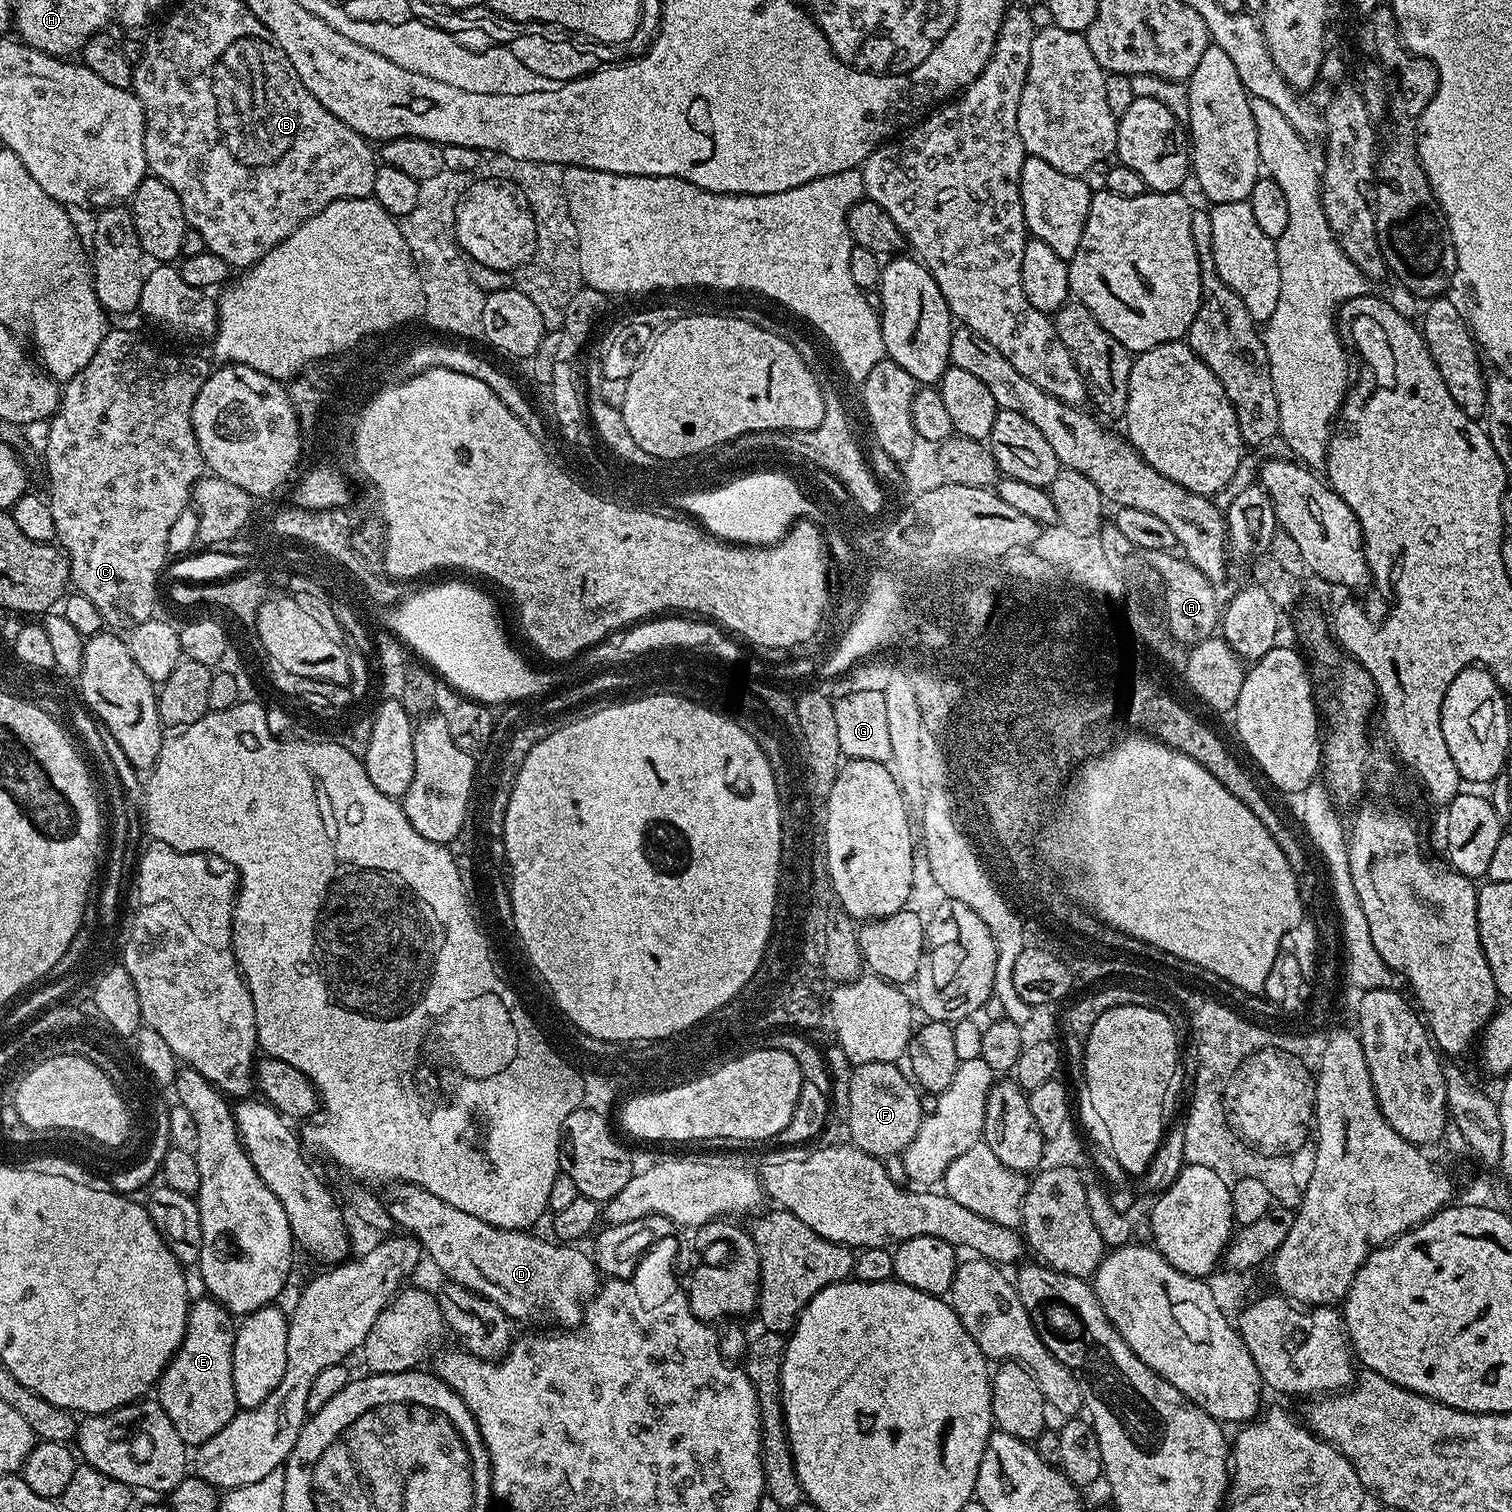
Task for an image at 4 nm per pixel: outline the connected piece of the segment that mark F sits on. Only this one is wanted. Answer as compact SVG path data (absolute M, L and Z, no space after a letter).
M870 1062L853 1067L850 1078L850 1114L846 1127L851 1143L866 1154L885 1158L903 1153L921 1124L920 1096L915 1083L900 1073L895 1063Z

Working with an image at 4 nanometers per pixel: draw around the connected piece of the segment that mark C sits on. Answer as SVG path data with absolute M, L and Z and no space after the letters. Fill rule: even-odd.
M113 327L102 338L98 350L94 350L94 358L74 378L63 385L60 404L56 407L55 416L47 421L48 437L44 440L44 460L48 463L48 496L46 503L50 506L54 518L56 540L62 552L68 558L71 587L80 592L94 606L98 606L98 614L102 614L105 625L112 630L137 628L142 622L153 619L156 608L156 583L160 580L160 571L164 568L164 559L169 559L168 539L178 514L188 507L188 499L192 496L192 487L201 483L200 475L206 472L204 455L198 446L198 438L194 434L192 411L198 398L198 390L208 381L210 367L200 356L179 356L176 352L163 352L155 348L148 340L143 340L136 332L128 328Z

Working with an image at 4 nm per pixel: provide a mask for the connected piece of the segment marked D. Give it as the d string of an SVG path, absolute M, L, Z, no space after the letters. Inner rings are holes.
M396 1182L386 1197L386 1207L393 1225L400 1224L405 1233L419 1240L427 1259L432 1259L440 1267L440 1272L453 1284L477 1292L482 1298L494 1302L508 1315L513 1322L521 1320L524 1324L540 1324L544 1326L559 1326L571 1330L580 1324L584 1316L584 1306L596 1295L598 1269L593 1257L568 1242L553 1242L543 1240L540 1236L531 1236L528 1230L513 1230L496 1228L493 1224L482 1222L482 1218L474 1218L474 1214L466 1214L466 1210L458 1210L458 1206L450 1206L450 1202L442 1202L434 1194L417 1184Z

